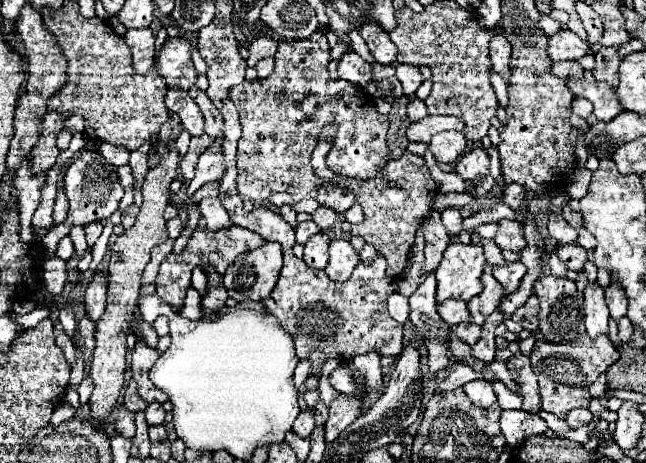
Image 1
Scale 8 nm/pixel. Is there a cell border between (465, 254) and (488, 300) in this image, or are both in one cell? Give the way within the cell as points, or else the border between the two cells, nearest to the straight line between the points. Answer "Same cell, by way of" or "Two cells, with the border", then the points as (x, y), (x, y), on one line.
Two cells, with the border (467, 302), (470, 301), (472, 297), (476, 297), (476, 295), (482, 293), (483, 283), (481, 278), (482, 275), (485, 273), (485, 270), (490, 269)

